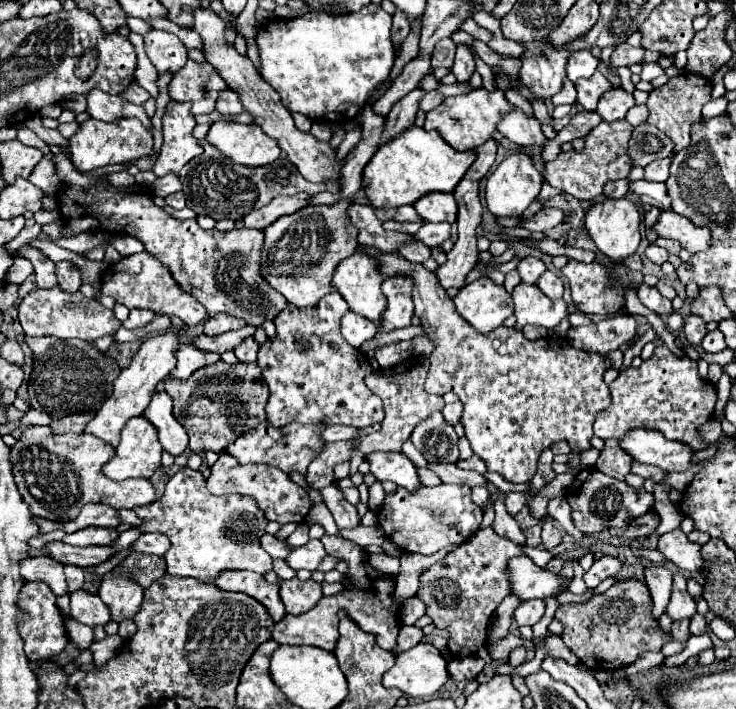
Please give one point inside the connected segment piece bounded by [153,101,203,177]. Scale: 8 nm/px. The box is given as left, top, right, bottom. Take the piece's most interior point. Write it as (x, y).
(179, 147)

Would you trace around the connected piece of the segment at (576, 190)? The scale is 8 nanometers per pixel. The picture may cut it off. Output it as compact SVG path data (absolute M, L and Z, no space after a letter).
M625 119L617 123L599 123L587 137L585 137L585 149L579 153L571 149L569 153L559 153L555 161L545 163L545 181L559 189L565 191L577 199L595 199L597 195L603 193L605 181L615 181L615 179L625 179L629 175L631 163L627 155L627 141L633 131L633 125L629 125Z

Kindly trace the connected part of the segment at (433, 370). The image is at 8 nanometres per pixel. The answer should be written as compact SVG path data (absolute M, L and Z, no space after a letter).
M375 247L367 249L379 257L383 275L413 275L415 315L419 317L421 327L425 329L425 337L429 337L435 345L429 357L431 365L425 381L425 391L431 395L443 395L447 391L453 391L459 397L459 401L463 403L461 423L465 427L465 437L471 443L475 455L487 463L489 471L503 475L511 483L527 483L537 473L541 451L549 449L553 443L565 441L573 453L581 453L591 447L595 417L605 411L611 401L609 387L603 381L603 355L577 351L567 339L559 337L543 337L537 341L529 341L523 331L507 329L503 325L489 331L487 335L475 333L473 327L469 327L469 323L465 323L465 319L461 319L461 315L455 311L453 299L447 295L447 291L441 291L435 273L427 271L423 265L401 259L401 255L387 255Z

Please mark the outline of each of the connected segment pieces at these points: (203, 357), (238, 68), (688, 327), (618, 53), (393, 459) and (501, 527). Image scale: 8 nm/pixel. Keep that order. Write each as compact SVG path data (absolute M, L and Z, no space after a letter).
M191 341L183 343L181 345L181 351L177 351L177 367L173 369L173 377L177 379L187 379L193 371L197 371L199 367L205 367L205 365L213 365L221 359L219 353L213 353L213 351L201 351L197 349Z
M185 7L185 11L189 11L193 15L193 19L195 19L193 31L203 41L203 55L205 55L205 59L215 67L215 71L221 75L221 79L225 79L229 89L239 95L245 111L249 111L253 115L253 123L259 125L269 137L277 139L279 147L287 153L289 161L293 165L297 165L299 173L305 179L315 181L315 183L323 183L323 179L339 179L341 177L341 163L337 161L335 151L329 147L329 143L317 141L311 133L301 133L295 127L293 117L289 115L289 111L285 111L277 91L273 91L273 87L269 87L269 83L255 69L251 59L243 57L241 53L237 53L233 43L227 43L225 33L227 31L237 31L237 21L235 19L233 21L225 21L213 9L203 9L203 7Z
M689 315L689 319L687 319L687 323L685 323L685 337L687 337L687 343L691 345L691 347L699 347L701 345L701 339L705 337L705 323L703 323L703 319L697 319L695 315Z
M621 43L615 47L613 55L611 55L611 63L613 67L621 67L621 65L633 65L633 63L641 63L645 55L643 47L631 47L629 43Z
M379 451L377 455L367 455L367 459L371 463L371 473L379 481L393 481L397 487L403 487L409 493L417 493L423 487L417 467L407 455Z
M495 501L495 521L493 521L493 529L501 537L513 539L517 543L525 543L525 537L523 537L523 531L519 527L519 523L515 521L513 515L507 513L507 509L505 509L505 505L501 501Z

